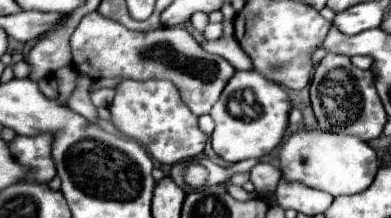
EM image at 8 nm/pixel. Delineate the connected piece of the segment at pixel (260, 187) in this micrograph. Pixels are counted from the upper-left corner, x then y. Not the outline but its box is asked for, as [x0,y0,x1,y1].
[249,163,281,193]

